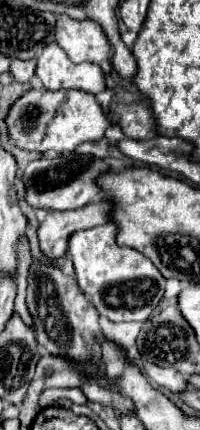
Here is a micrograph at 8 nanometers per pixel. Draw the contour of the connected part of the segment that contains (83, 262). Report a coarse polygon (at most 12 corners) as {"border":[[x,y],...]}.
{"border":[[116,225],[76,231],[76,281],[110,321],[146,321],[164,277]]}

